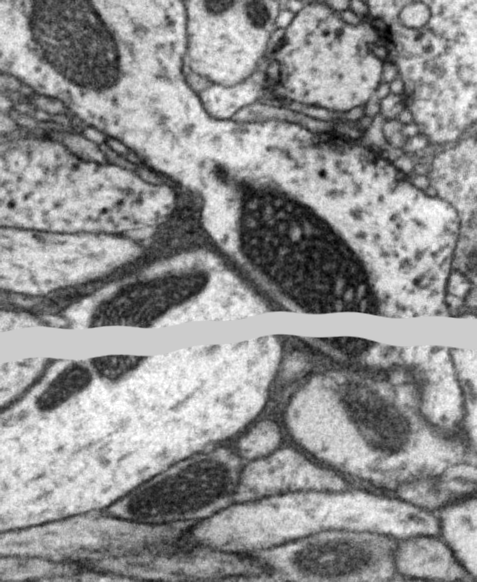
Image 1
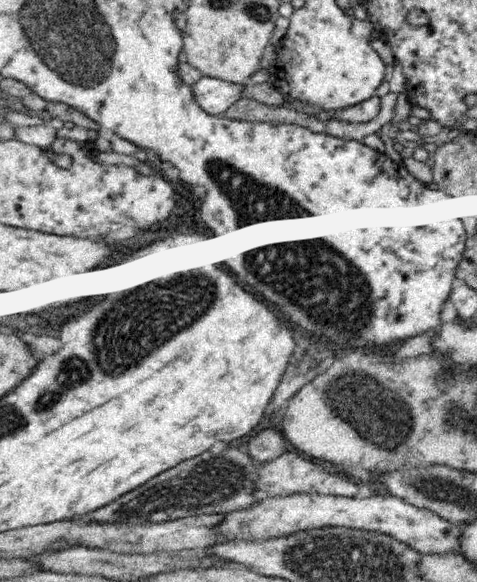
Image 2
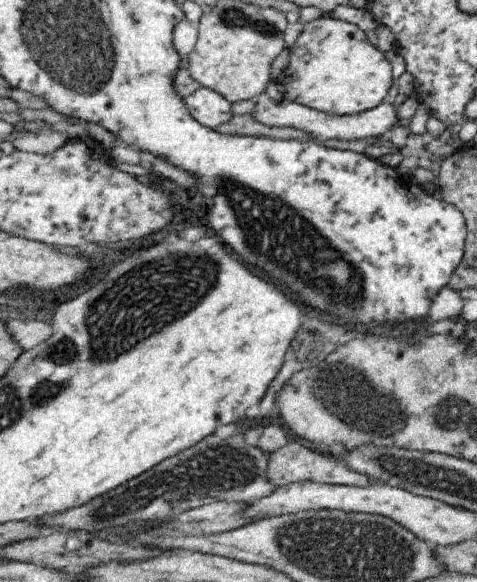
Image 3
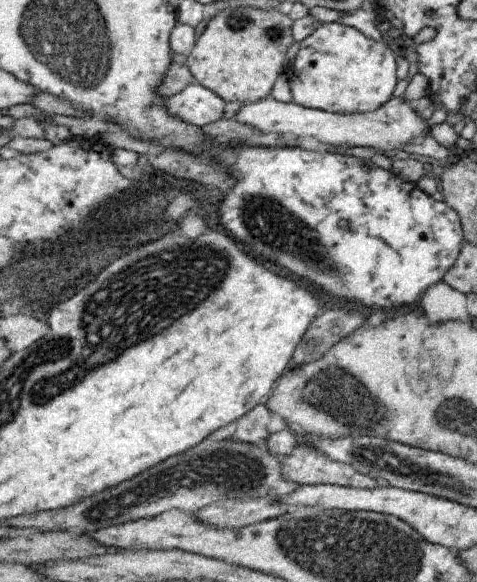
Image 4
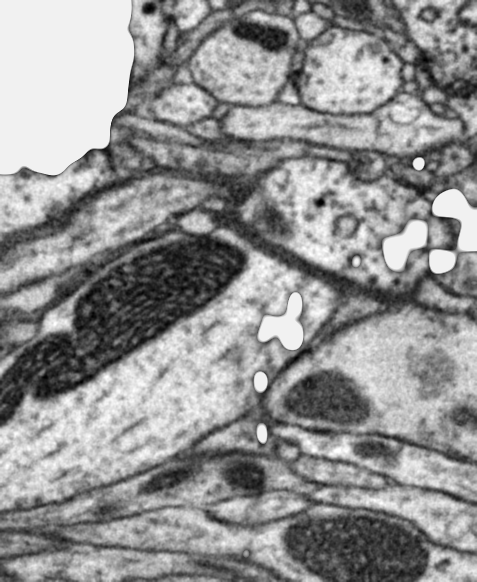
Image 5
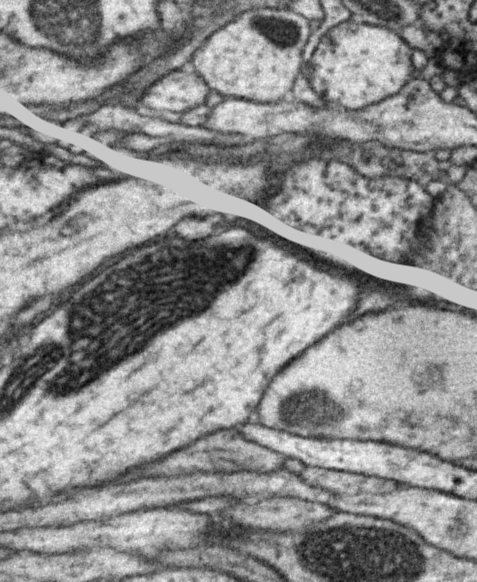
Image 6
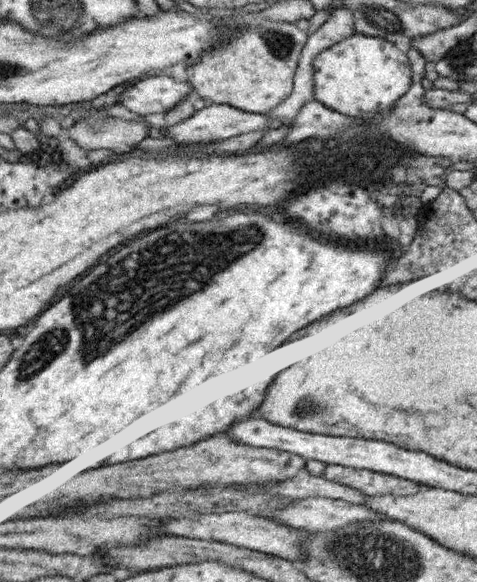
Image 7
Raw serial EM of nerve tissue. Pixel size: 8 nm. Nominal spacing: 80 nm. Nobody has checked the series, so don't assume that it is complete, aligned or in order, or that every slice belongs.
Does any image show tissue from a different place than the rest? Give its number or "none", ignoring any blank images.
none

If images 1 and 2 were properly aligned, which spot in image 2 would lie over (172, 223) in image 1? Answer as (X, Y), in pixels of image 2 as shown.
(170, 220)

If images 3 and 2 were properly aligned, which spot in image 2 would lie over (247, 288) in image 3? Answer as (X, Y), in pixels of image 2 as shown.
(250, 301)

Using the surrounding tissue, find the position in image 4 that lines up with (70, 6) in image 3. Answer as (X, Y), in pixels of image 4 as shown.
(70, 6)

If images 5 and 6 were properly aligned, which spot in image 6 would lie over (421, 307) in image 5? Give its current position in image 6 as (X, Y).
(418, 314)

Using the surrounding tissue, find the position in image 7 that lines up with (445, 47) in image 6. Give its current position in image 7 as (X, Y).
(439, 55)

